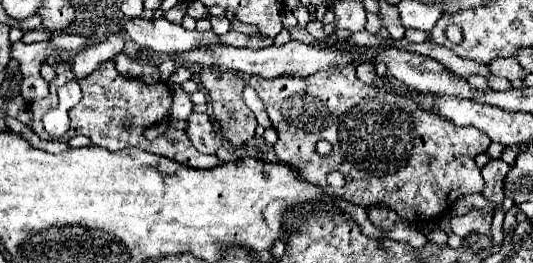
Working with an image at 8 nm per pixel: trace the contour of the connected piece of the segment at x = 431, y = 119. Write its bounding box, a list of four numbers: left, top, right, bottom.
[248,66,490,224]

